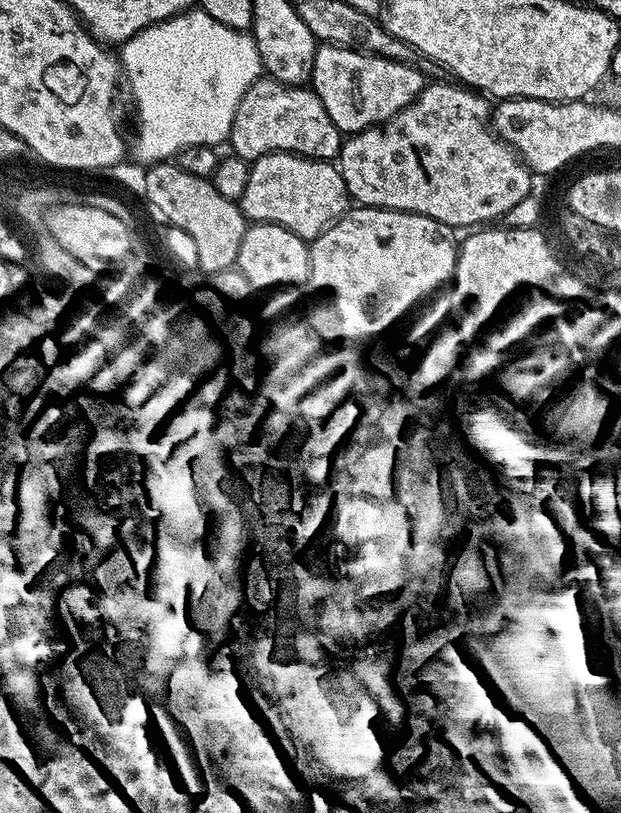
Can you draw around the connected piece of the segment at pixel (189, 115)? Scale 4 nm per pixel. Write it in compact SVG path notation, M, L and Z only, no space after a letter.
M199 10L182 12L134 34L134 38L119 45L118 59L127 87L128 84L132 87L136 112L140 115L136 156L144 166L171 161L186 146L223 145L234 122L234 110L238 110L238 102L242 102L242 94L246 94L251 84L262 75L260 55L251 35L230 30Z

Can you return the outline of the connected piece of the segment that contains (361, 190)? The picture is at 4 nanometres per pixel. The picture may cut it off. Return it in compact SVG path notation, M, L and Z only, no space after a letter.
M436 82L425 83L424 89L418 94L418 98L414 98L414 102L410 102L410 106L406 106L398 114L394 114L394 118L390 118L381 124L376 124L372 128L363 128L361 132L353 132L341 143L338 167L348 195L357 205L366 208L389 208L395 212L413 212L419 216L429 216L438 222L448 225L453 230L459 230L459 228L468 230L473 226L484 226L489 222L499 221L507 214L508 210L513 209L518 202L521 202L522 199L531 193L534 185L533 173L528 165L520 159L516 149L500 139L490 127L493 105L479 91L467 86L461 86L456 82L451 82L452 84L432 83Z

